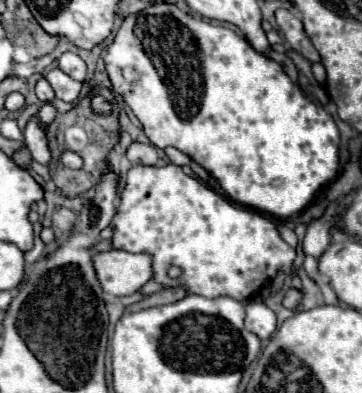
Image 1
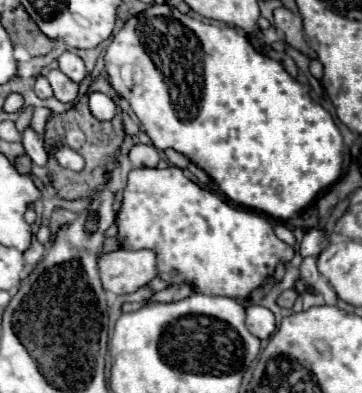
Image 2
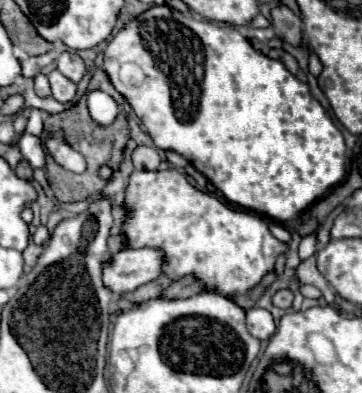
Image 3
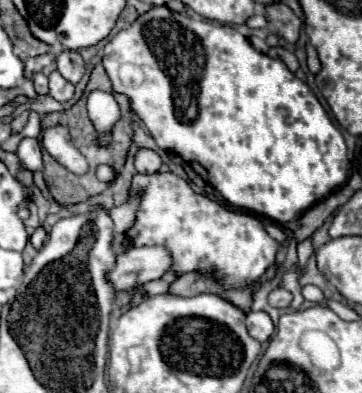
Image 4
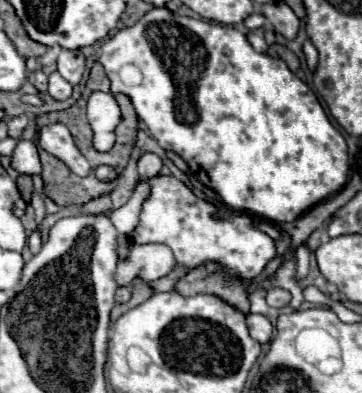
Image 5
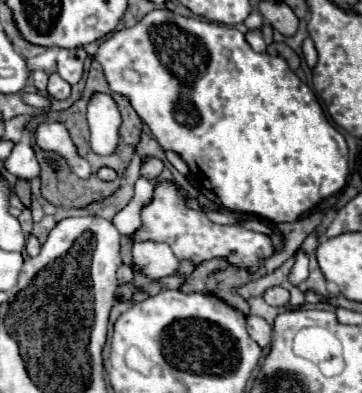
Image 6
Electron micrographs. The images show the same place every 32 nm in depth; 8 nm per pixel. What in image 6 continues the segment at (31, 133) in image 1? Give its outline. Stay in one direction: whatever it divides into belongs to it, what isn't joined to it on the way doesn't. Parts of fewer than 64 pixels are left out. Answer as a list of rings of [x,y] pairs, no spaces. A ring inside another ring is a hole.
[[[18,142],[6,160],[6,170],[16,178],[26,178],[26,180],[36,178],[40,174],[40,164],[36,160],[32,144]]]

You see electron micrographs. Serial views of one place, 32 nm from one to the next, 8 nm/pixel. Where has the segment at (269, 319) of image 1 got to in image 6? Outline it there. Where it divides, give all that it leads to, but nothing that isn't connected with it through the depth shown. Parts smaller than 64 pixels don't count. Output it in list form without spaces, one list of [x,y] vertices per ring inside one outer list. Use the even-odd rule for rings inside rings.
[[[248,316],[248,334],[264,348],[272,340],[272,326],[260,316]]]

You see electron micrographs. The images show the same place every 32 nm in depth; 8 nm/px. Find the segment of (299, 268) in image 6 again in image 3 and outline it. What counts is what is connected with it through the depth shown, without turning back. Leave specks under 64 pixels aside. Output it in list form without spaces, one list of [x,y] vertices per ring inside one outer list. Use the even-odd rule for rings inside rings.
[[[312,232],[312,234],[308,234],[308,236],[302,238],[298,254],[300,254],[302,260],[306,260],[306,258],[314,256],[316,252],[318,252],[318,236],[316,236],[316,232]]]

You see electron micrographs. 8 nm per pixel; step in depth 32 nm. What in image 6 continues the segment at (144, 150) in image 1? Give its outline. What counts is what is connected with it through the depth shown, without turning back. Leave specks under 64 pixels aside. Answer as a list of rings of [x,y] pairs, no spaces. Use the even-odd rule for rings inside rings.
[[[148,156],[148,158],[144,158],[142,164],[140,164],[140,174],[142,174],[146,180],[156,182],[156,178],[158,178],[160,172],[162,172],[162,168],[164,168],[162,160],[158,160],[156,156]]]

